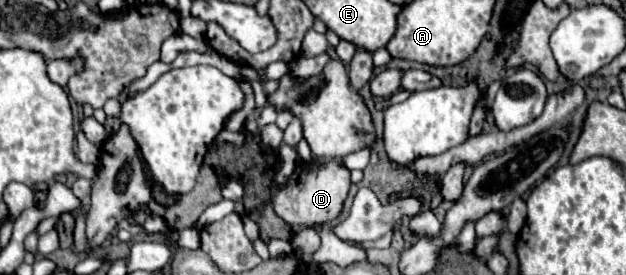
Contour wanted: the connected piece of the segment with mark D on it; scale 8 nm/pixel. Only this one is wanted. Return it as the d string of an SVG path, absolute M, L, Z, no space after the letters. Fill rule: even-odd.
M338 160L322 162L322 166L318 170L308 170L304 164L300 164L292 172L292 176L284 184L284 188L272 198L272 208L292 228L322 226L322 224L332 222L342 212L350 184L352 184L350 172L344 166L340 166Z

